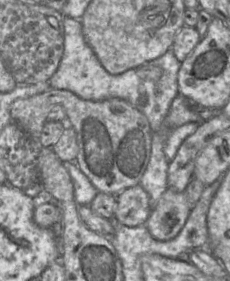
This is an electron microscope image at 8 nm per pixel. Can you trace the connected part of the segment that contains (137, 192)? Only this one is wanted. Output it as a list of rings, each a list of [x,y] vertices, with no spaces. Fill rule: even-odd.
[[[140,184],[129,187],[116,195],[117,206],[113,219],[128,227],[145,225],[152,208],[147,192]]]

